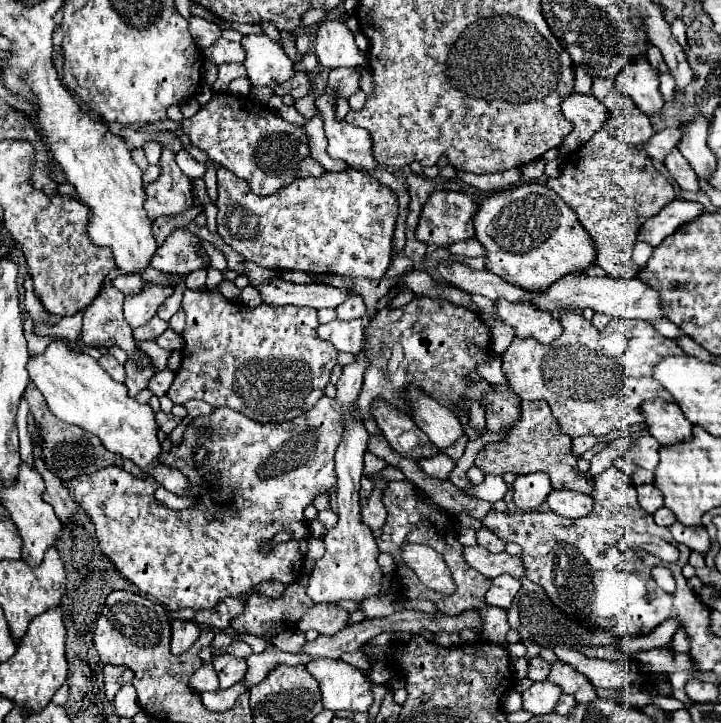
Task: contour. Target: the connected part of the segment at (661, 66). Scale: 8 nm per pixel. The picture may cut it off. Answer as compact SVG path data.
M650 45L648 53L646 53L646 59L648 59L648 61L650 61L650 65L652 65L652 67L656 67L660 73L666 73L666 71L668 71L668 65L664 63L664 57L662 57L662 53L660 53L660 49L658 49L658 47Z

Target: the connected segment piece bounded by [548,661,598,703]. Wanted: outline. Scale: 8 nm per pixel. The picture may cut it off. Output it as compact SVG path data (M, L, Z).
M556 661L552 665L548 681L556 683L564 693L572 695L578 703L590 703L598 697L596 687L584 675L580 675L576 669L572 669L562 661Z

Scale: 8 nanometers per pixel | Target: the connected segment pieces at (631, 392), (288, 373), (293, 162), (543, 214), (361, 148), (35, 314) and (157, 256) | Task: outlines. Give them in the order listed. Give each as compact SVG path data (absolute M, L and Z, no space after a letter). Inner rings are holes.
M564 313L560 319L564 333L550 345L542 345L532 339L514 337L506 353L502 355L502 371L508 377L512 389L516 395L520 395L524 401L548 401L550 409L554 411L554 417L558 419L560 429L568 437L580 437L580 435L606 435L612 429L624 429L634 423L644 423L644 415L640 405L648 399L668 399L674 401L674 397L652 377L654 367L666 359L666 355L686 355L674 339L662 337L648 321L638 319L618 319L614 317L604 329L596 329L590 321L584 319L580 313Z
M184 291L182 309L186 313L186 329L182 333L182 365L174 377L168 397L176 405L184 405L190 399L206 401L214 407L224 405L260 423L282 423L304 415L324 395L324 387L330 381L330 371L336 365L334 347L324 339L318 339L318 317L308 307L270 307L266 303L250 309L228 301L222 293L212 291Z
M214 93L194 117L182 121L182 131L190 137L192 145L206 151L212 161L218 161L246 179L250 189L260 197L274 195L282 187L294 183L298 179L298 163L310 155L310 141L304 125L288 123L268 107L232 93Z
M522 183L522 185L502 189L484 197L472 221L476 227L476 239L486 247L486 259L488 259L486 269L490 269L492 273L500 275L502 279L518 287L544 291L548 285L552 285L560 277L568 273L584 271L586 267L594 263L594 257L596 257L594 243L590 235L586 233L586 229L578 223L576 213L556 195L556 191L540 183Z
M324 93L316 99L316 107L324 109L320 113L324 121L324 131L328 139L328 155L334 159L346 161L350 167L372 173L378 169L378 163L374 159L372 151L372 139L366 129L354 127L346 121L334 119L334 101L332 95ZM338 143L338 145L334 145Z
M28 275L23 283L25 289L25 308L34 324L47 323L52 315L48 313L33 290L31 277Z
M174 231L162 247L152 257L152 267L170 273L170 275L184 275L194 269L207 268L209 261L204 261L196 255L196 235L190 231Z

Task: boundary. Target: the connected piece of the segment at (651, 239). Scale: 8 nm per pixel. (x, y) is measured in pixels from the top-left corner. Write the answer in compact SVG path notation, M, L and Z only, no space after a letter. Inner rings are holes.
M674 199L656 217L650 217L638 233L638 241L646 241L654 247L658 247L668 235L672 235L678 227L684 223L690 223L698 219L704 213L704 207L696 201L684 201L684 199Z

